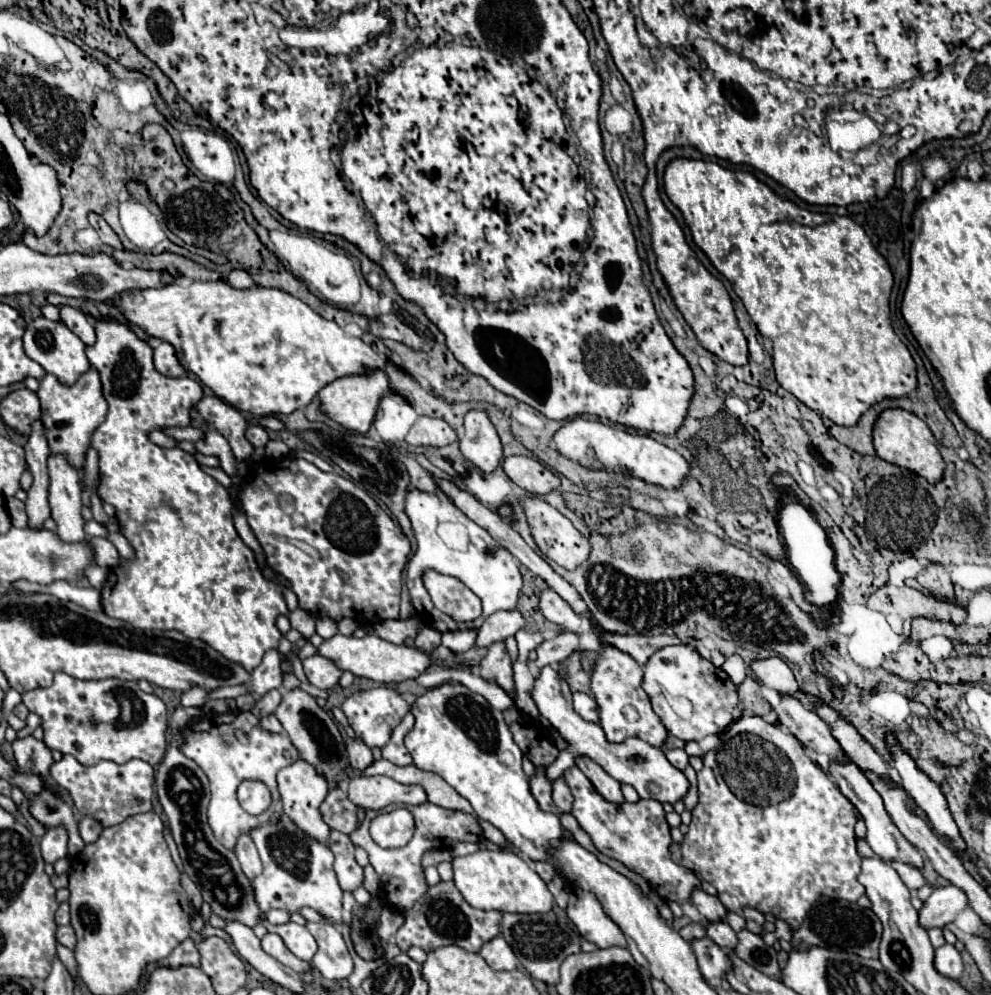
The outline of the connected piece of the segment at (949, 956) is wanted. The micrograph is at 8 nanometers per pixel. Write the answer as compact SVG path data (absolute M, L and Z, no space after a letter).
M945 943L943 947L939 947L937 951L935 951L935 969L941 973L941 975L945 975L945 977L949 977L949 979L959 979L961 977L961 973L963 973L963 961L961 961L961 955L959 955L959 951L953 947L953 945L949 945L949 943Z

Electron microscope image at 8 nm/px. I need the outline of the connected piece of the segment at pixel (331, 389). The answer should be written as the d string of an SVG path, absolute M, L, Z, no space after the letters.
M373 371L369 375L351 375L351 377L341 377L337 381L333 381L331 385L323 387L317 393L317 399L321 401L321 411L333 419L335 423L339 423L341 427L349 429L349 431L357 431L357 433L367 433L373 419L375 419L375 411L377 411L377 403L379 399L389 391L389 379L385 375L385 371Z

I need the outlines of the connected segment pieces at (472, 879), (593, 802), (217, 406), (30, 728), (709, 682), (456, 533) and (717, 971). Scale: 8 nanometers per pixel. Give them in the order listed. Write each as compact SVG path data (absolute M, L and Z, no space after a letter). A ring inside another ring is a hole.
M477 851L473 855L455 857L453 883L475 909L495 909L509 913L547 913L553 907L553 895L545 881L517 855L507 851Z
M577 767L567 769L563 773L563 779L575 797L571 813L579 821L579 825L589 833L597 851L621 861L631 871L645 877L653 889L659 889L659 895L663 899L689 903L691 889L699 887L701 881L693 875L691 869L685 869L671 859L669 845L673 843L673 839L669 833L669 825L665 821L663 805L659 801L641 799L639 803L627 803L625 801L621 805L613 805L613 803L605 801L593 789L591 781Z
M207 395L201 397L201 401L197 403L197 411L209 425L213 425L229 441L237 461L243 461L253 453L253 445L245 439L247 421L229 403L221 401L215 395Z
M31 713L27 719L25 719L25 729L21 729L21 731L17 731L17 737L21 739L21 737L27 737L27 735L31 735L37 727L41 725L41 719L35 715L35 713Z
M693 645L659 649L645 665L643 689L667 731L683 741L701 741L703 737L731 725L739 701L737 687L731 683L727 673L699 657Z
M409 491L407 501L405 501L405 513L411 519L415 537L417 537L417 551L411 557L407 565L407 589L411 593L413 607L419 615L419 619L427 625L433 627L441 633L445 631L457 631L457 629L479 629L481 623L497 613L497 611L513 611L517 609L517 599L521 591L521 573L519 567L513 559L513 555L497 545L497 541L483 531L477 523L473 523L467 515L455 509L455 505L449 499L441 499L437 495L429 495L423 491ZM445 525L451 527L451 539L443 531ZM459 527L459 529L457 529ZM425 571L437 571L441 575L457 577L465 587L469 587L483 603L483 615L475 621L469 623L457 623L439 609L435 609L425 585L423 585L423 573Z
M709 937L693 939L691 947L697 955L699 969L707 979L721 979L733 967L727 957L727 951L721 949L719 945L713 945L713 941L709 941Z

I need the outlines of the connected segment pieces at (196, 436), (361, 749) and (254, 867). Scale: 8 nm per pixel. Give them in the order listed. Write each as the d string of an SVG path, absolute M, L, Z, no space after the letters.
M185 427L185 429L165 429L165 433L167 435L171 435L171 437L175 437L175 439L179 439L179 441L201 441L201 439L205 439L205 433L201 431L201 429L195 429L195 427Z
M355 737L355 739L351 739L351 741L347 743L347 753L349 753L349 763L351 763L351 767L353 767L357 773L365 771L365 769L373 763L371 749L369 749L359 737Z
M247 835L239 837L239 841L237 841L237 845L235 845L233 851L235 851L235 855L237 855L239 863L241 863L243 873L245 873L249 879L255 879L257 875L261 875L263 865L261 865L257 847L255 847L255 843L253 843L251 837L247 837Z

